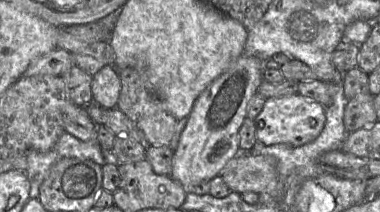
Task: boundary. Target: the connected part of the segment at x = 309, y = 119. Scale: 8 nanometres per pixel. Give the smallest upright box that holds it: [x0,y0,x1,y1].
[253,94,326,147]

